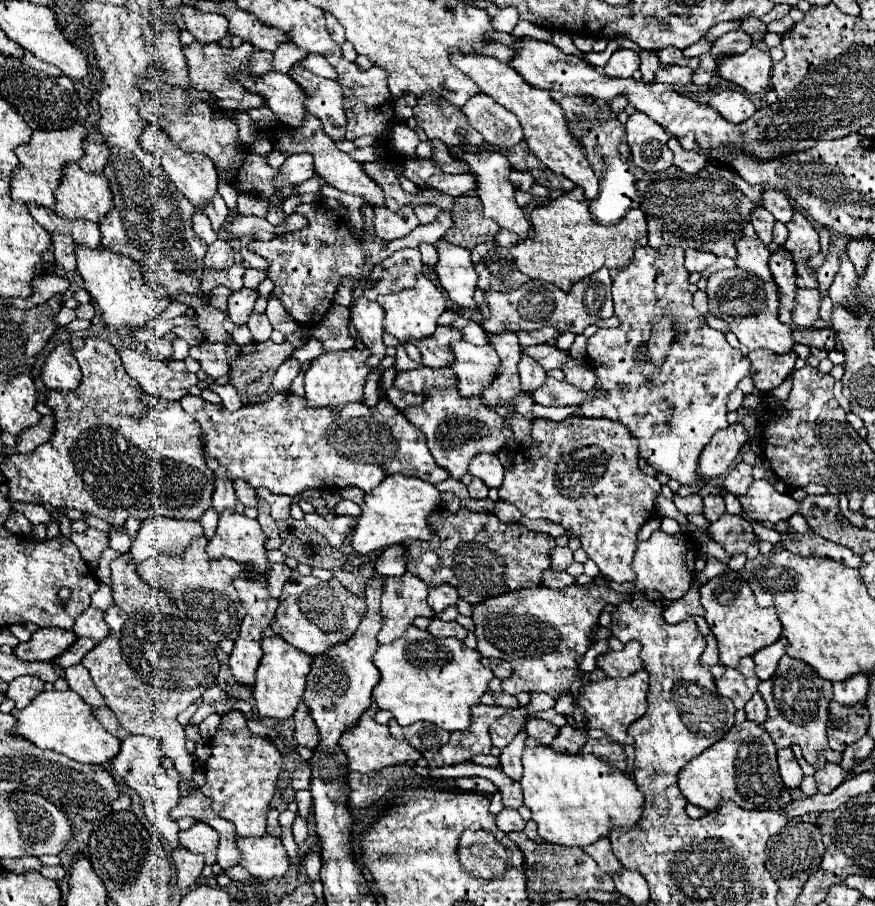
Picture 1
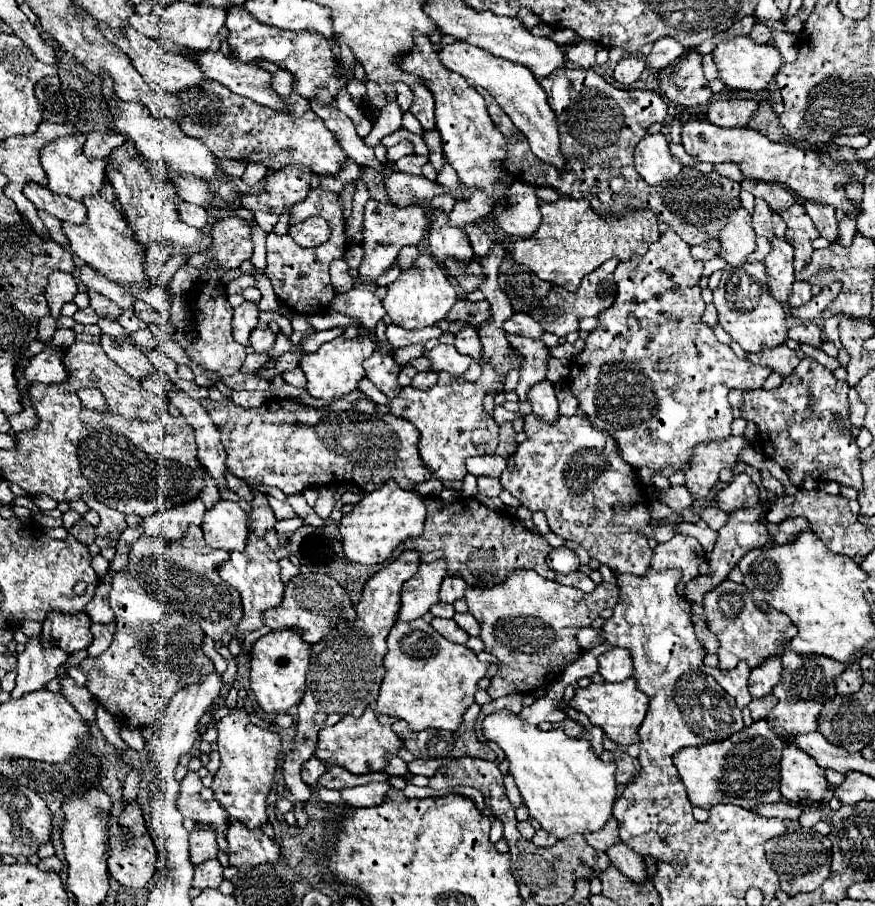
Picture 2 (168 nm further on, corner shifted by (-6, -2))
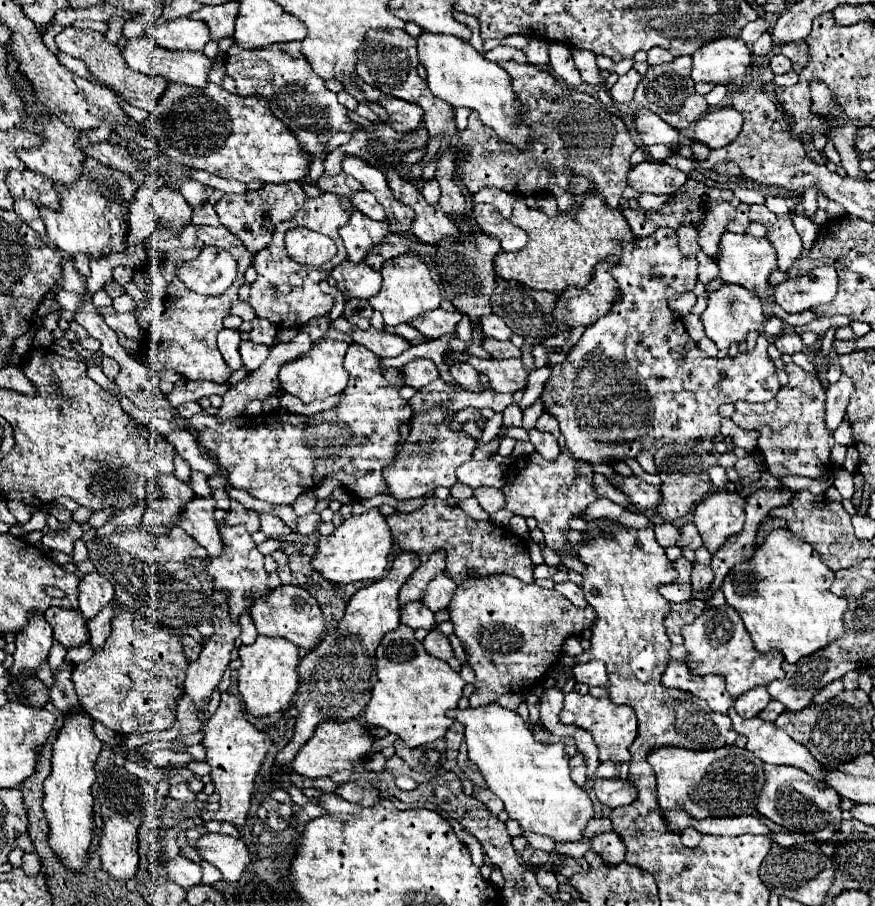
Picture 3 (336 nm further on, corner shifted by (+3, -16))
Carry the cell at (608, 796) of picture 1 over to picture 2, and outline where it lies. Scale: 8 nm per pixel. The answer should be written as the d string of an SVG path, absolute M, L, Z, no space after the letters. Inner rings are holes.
M507 710L489 714L483 722L483 734L487 740L497 742L503 748L509 760L509 772L515 776L521 798L529 808L529 816L535 818L543 830L561 840L571 834L599 832L601 828L605 828L617 798L617 782L613 778L617 766L613 766L613 762L603 762L597 754L593 754L593 748L587 740L569 738L561 728L543 732L537 726L519 720L517 714L511 714Z

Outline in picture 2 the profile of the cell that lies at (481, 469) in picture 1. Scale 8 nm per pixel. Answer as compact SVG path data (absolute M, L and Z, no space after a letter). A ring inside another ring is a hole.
M493 454L493 456L473 456L467 458L467 470L473 476L493 476L499 478L501 472L505 470L505 458Z

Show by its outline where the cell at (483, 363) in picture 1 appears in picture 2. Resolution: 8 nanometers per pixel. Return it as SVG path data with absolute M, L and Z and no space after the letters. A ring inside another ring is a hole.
M437 344L427 354L429 354L431 362L433 362L433 370L435 372L443 370L451 378L461 378L467 372L467 368L471 366L471 362L473 362L473 358L457 352L457 348L449 346L449 344Z

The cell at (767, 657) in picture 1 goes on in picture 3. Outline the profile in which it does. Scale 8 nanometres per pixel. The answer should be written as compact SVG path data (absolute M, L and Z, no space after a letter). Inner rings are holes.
M754 688L754 690L746 692L744 696L740 696L734 706L736 706L736 712L740 716L754 718L754 716L758 716L768 706L770 700L772 698L768 696L768 690L766 688Z

